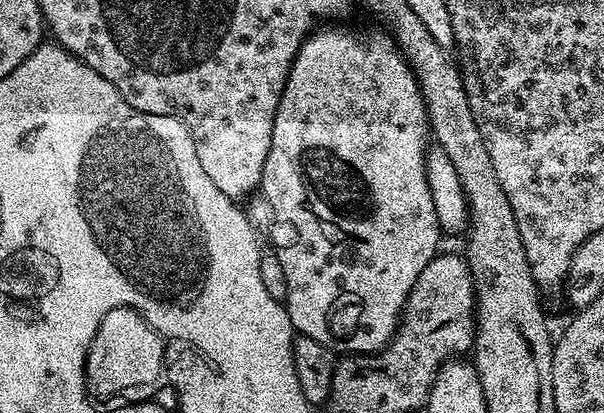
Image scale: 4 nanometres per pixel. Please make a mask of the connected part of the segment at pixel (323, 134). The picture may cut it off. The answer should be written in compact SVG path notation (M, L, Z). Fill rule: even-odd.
M378 30L364 40L349 32L321 31L314 31L301 43L293 65L289 67L289 77L283 86L279 110L275 114L275 126L271 130L267 162L263 162L259 192L265 195L274 218L281 223L281 241L275 248L275 255L279 258L279 266L283 266L283 275L287 277L287 294L283 303L293 323L294 333L315 338L315 342L334 354L372 354L385 348L396 336L405 303L415 286L415 278L419 278L419 274L423 274L423 266L427 266L438 255L437 243L443 240L425 173L425 153L431 140L429 115L425 100L421 97L421 87L417 85L417 75L409 69L409 63L397 49L392 36Z

